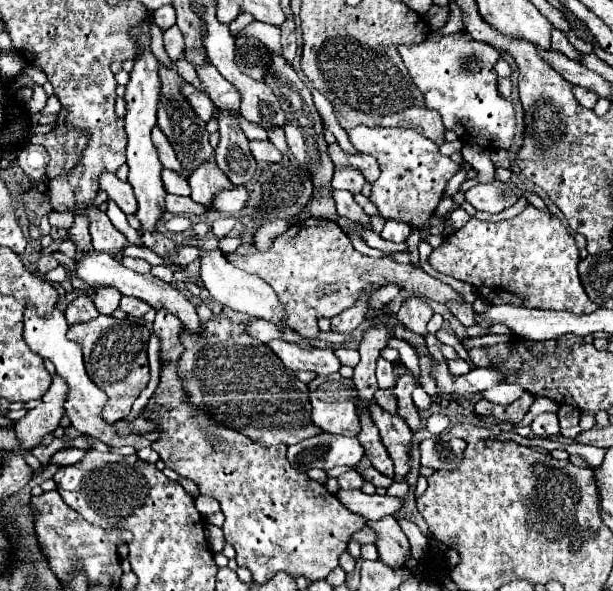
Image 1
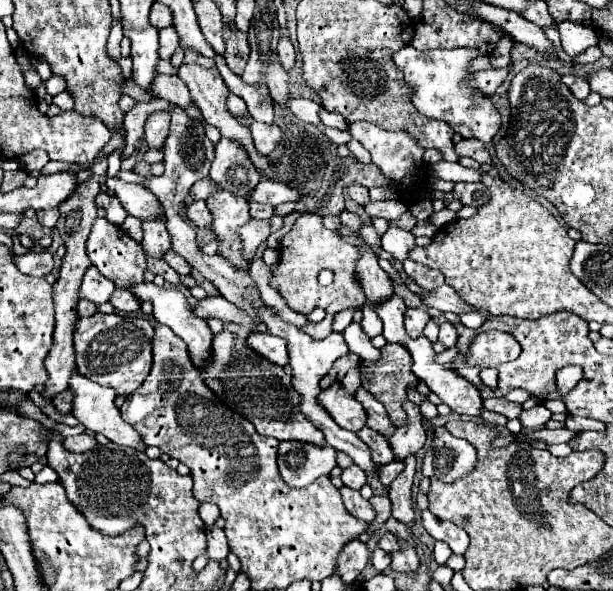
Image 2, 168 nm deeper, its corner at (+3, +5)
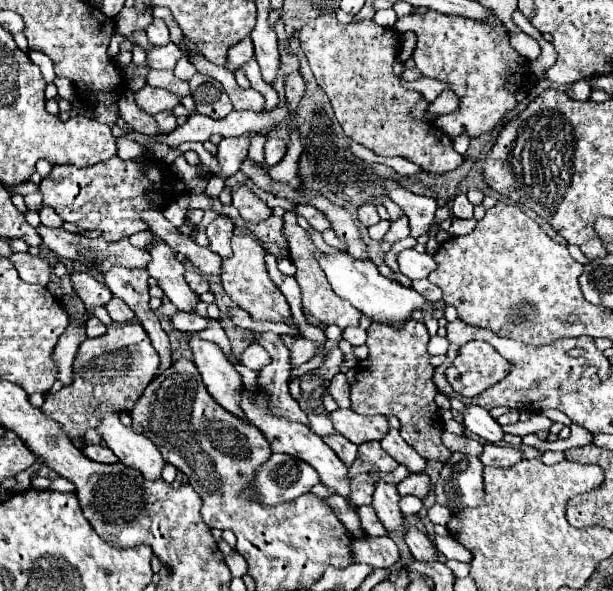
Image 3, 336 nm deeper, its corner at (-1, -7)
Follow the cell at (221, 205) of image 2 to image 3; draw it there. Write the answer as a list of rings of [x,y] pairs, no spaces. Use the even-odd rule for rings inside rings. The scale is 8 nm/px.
[[[234,234],[232,250],[234,254],[230,258],[222,258],[222,276],[220,276],[222,286],[226,294],[232,298],[232,302],[244,308],[252,316],[252,320],[272,320],[272,322],[286,322],[290,326],[296,326],[284,294],[274,286],[274,282],[266,272],[264,266],[266,250],[262,248],[262,244],[250,234]]]

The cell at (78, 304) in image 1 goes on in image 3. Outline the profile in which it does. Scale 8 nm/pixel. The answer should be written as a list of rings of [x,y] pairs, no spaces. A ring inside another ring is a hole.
[[[90,316],[86,320],[86,334],[88,338],[96,338],[96,336],[102,336],[106,332],[106,326],[96,318],[96,316]]]

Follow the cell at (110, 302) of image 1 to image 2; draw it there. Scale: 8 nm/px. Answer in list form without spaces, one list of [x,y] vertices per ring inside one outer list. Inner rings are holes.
[[[90,266],[84,274],[84,280],[82,280],[80,298],[86,298],[94,304],[102,304],[102,302],[108,302],[114,288],[116,286],[114,286],[112,280],[106,280],[94,266]]]

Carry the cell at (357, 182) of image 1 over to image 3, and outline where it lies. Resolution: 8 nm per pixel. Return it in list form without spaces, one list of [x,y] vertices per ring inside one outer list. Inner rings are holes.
[[[362,204],[360,208],[358,208],[358,220],[368,228],[368,226],[372,226],[372,224],[376,224],[376,222],[380,222],[380,216],[378,216],[378,212],[376,212],[376,206],[374,204]]]

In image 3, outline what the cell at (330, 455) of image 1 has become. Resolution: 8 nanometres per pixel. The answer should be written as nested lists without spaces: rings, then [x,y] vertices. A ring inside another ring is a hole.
[[[272,454],[254,478],[258,498],[266,506],[292,502],[310,492],[316,484],[322,484],[318,480],[318,472],[314,472],[314,468],[310,468],[304,460],[286,454]]]

